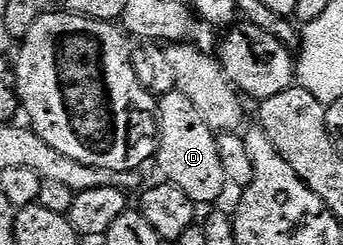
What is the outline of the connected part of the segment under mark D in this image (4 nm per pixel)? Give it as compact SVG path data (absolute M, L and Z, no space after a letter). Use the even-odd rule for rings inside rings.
M172 91L167 96L161 97L156 104L156 119L158 121L158 147L156 149L156 165L163 172L165 183L180 186L180 190L184 190L184 194L188 194L188 198L192 198L192 202L196 206L202 204L214 204L222 196L222 191L227 191L228 185L224 178L224 170L220 167L220 154L218 153L218 136L208 126L208 122L204 122L204 118L200 118L196 106L192 106L189 98L184 98L184 94Z

